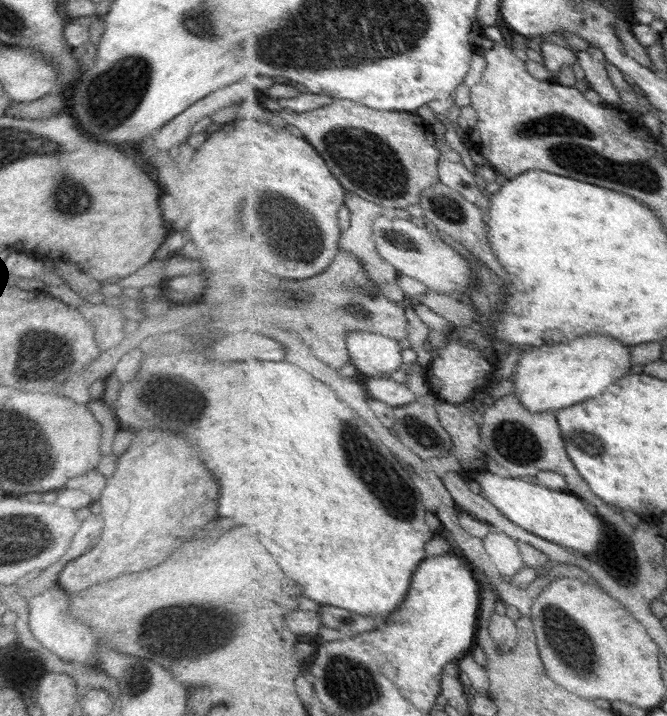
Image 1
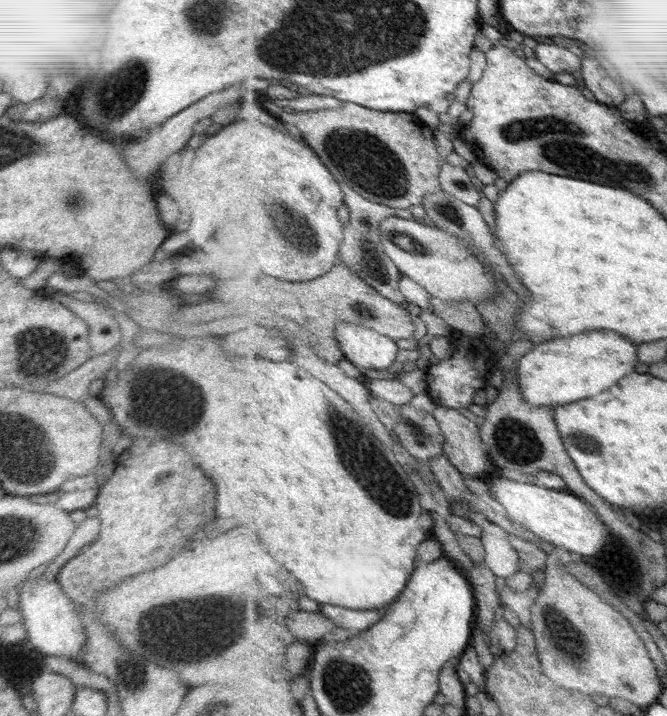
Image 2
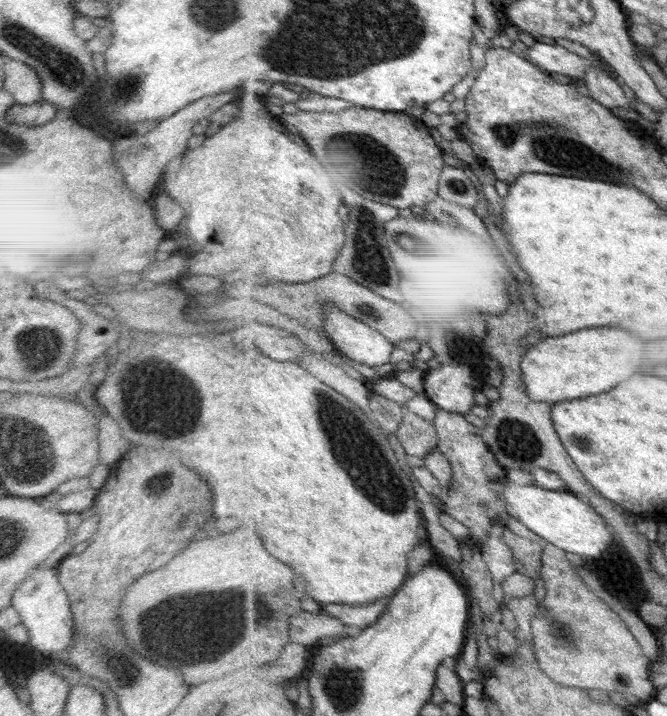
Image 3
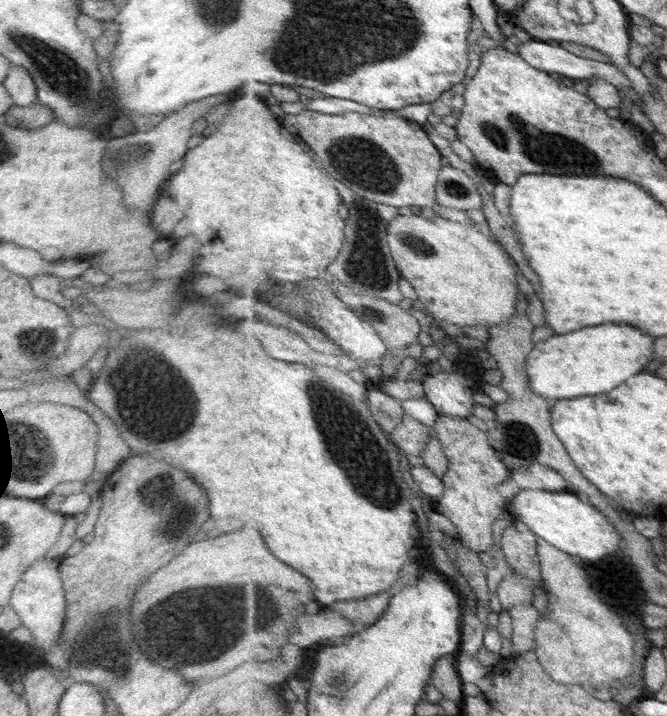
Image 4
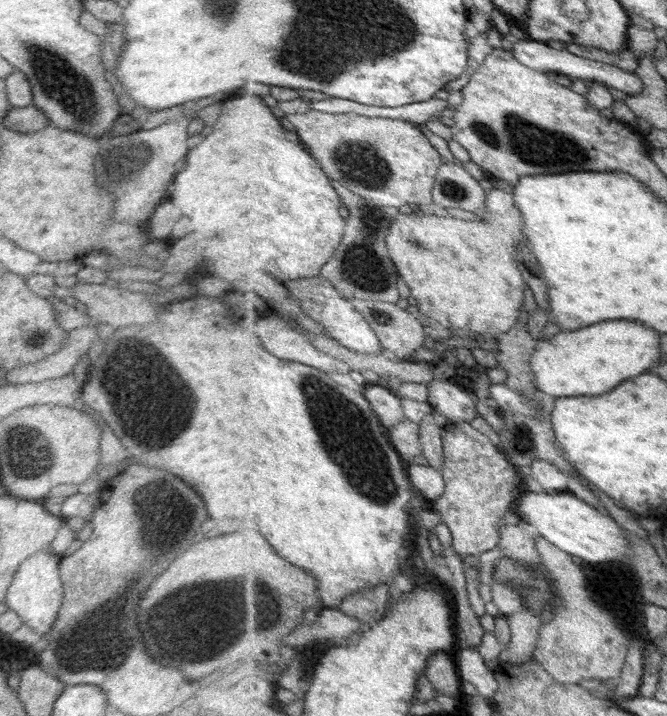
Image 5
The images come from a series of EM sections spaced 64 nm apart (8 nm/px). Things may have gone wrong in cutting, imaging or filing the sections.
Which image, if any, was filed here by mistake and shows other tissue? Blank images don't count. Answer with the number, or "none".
none

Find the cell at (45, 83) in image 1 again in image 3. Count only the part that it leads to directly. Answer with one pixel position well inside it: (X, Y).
(23, 86)

